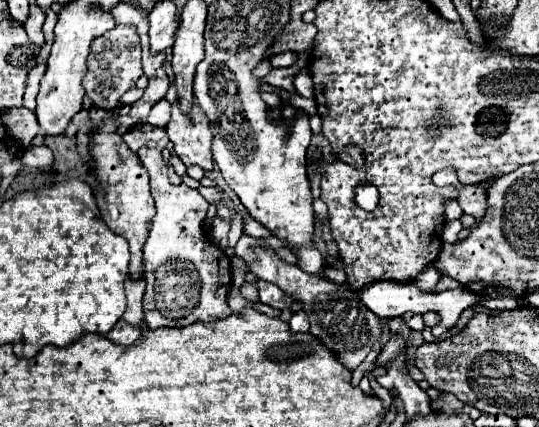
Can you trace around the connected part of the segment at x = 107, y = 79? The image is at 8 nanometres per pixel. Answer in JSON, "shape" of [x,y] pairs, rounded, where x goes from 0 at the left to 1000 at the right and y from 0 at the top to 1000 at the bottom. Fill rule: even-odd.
{"shape":[[[217,56],[210,70],[202,70],[202,80],[191,80],[187,89],[173,94],[165,126],[165,164],[158,173],[154,201],[161,225],[176,239],[180,253],[213,258],[221,230],[250,201],[262,173],[265,173],[262,103],[258,103],[254,66],[247,56]]]}

